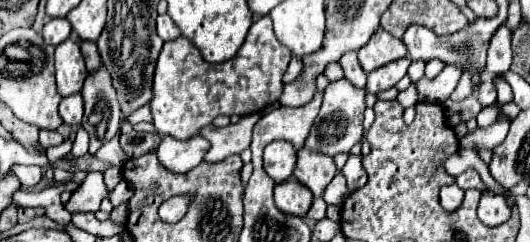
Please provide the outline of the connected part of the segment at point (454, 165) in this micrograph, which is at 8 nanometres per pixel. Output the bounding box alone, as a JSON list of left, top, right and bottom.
[444,148,507,195]

